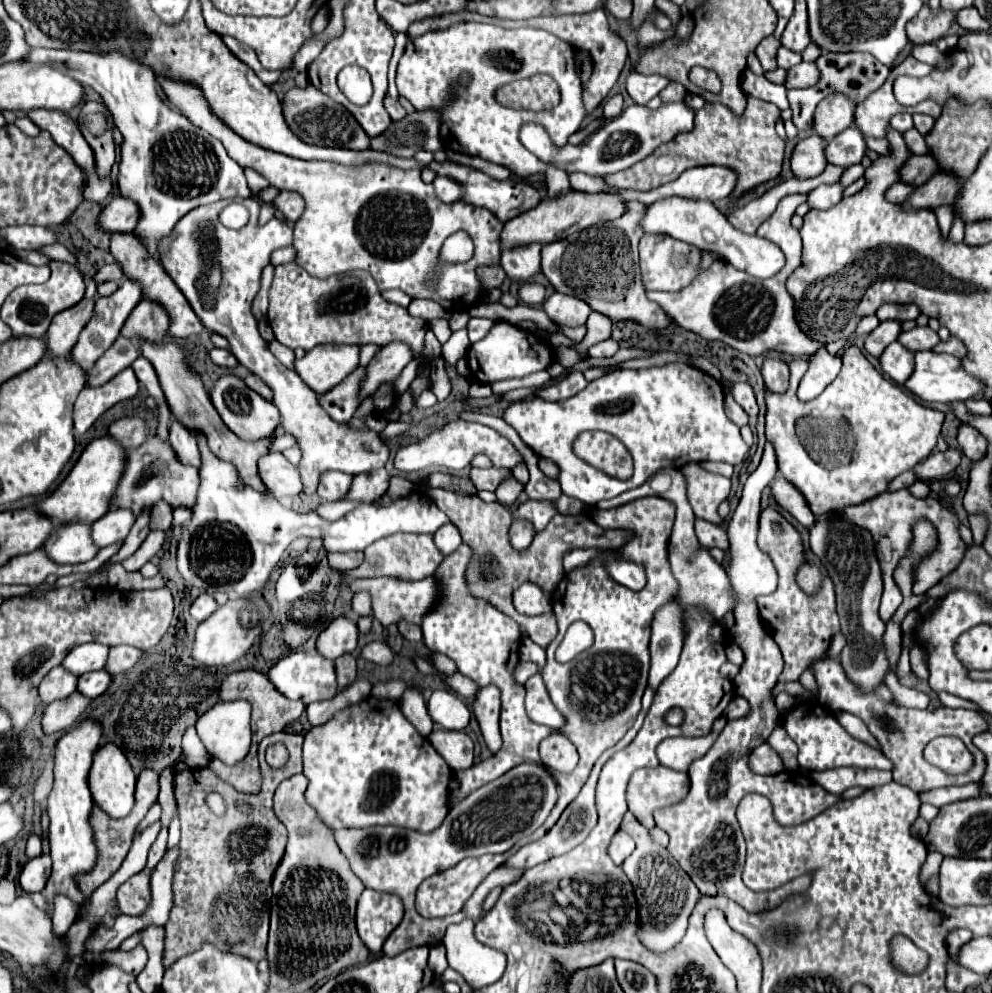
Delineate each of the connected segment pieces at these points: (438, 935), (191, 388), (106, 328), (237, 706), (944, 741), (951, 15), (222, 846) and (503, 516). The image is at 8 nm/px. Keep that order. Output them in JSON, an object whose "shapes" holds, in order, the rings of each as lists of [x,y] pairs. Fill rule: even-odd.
{"shapes":[[[[522,763],[522,765],[516,765],[514,769],[510,769],[508,773],[504,773],[502,777],[498,777],[492,786],[490,782],[470,793],[460,803],[460,807],[450,809],[446,819],[442,821],[442,825],[430,833],[408,831],[402,827],[394,827],[394,825],[388,825],[388,827],[376,825],[376,827],[366,827],[366,829],[336,831],[338,847],[348,857],[350,867],[362,879],[362,883],[370,889],[380,887],[382,891],[396,893],[404,901],[404,909],[406,909],[404,919],[396,927],[396,931],[386,939],[382,953],[392,957],[392,955],[398,955],[398,953],[410,949],[410,947],[436,945],[442,941],[442,935],[449,925],[460,923],[466,917],[470,917],[472,921],[480,919],[482,905],[484,905],[484,899],[488,897],[488,893],[494,887],[504,889],[506,885],[518,881],[524,871],[509,870],[504,866],[498,867],[480,883],[466,901],[461,912],[442,917],[442,919],[424,919],[416,913],[414,897],[416,897],[418,885],[426,877],[430,877],[446,867],[454,867],[456,863],[460,863],[466,857],[480,857],[484,853],[506,853],[510,847],[514,847],[520,841],[520,839],[510,839],[510,843],[506,843],[506,837],[512,837],[512,835],[524,831],[530,823],[532,823],[532,831],[538,829],[546,821],[550,811],[554,809],[556,799],[558,799],[556,781],[548,773],[548,769],[544,765]],[[486,798],[488,798],[488,807],[474,807]]],[[[138,339],[138,345],[140,345],[140,351],[142,355],[154,365],[156,369],[156,375],[160,379],[160,387],[164,391],[164,397],[166,397],[166,403],[172,411],[172,417],[176,421],[180,421],[190,433],[198,435],[202,433],[208,441],[208,447],[210,451],[222,459],[222,461],[228,461],[236,467],[238,471],[238,477],[240,477],[240,483],[246,485],[246,487],[252,487],[254,491],[260,491],[260,493],[268,493],[266,491],[266,485],[262,483],[260,479],[260,473],[258,473],[258,459],[266,453],[270,453],[270,445],[274,441],[274,435],[270,437],[264,437],[264,439],[258,439],[258,441],[244,441],[240,439],[238,435],[234,435],[226,425],[224,421],[220,419],[218,411],[214,409],[214,405],[210,403],[210,397],[206,395],[206,389],[202,385],[202,379],[200,375],[190,367],[188,363],[188,357],[182,349],[182,345],[178,343],[152,343],[152,341],[146,341],[146,339]]],[[[124,279],[124,283],[118,287],[116,293],[112,293],[110,297],[100,297],[100,301],[96,301],[94,307],[94,315],[90,319],[90,323],[84,327],[76,347],[74,347],[74,359],[78,359],[82,363],[82,367],[92,369],[92,365],[96,363],[96,359],[106,353],[106,349],[116,341],[116,337],[120,335],[128,315],[132,313],[132,309],[138,305],[138,301],[142,299],[142,285],[134,279]]],[[[244,699],[238,701],[218,701],[212,709],[208,709],[198,721],[196,721],[196,731],[206,749],[212,753],[212,757],[234,765],[244,759],[244,755],[250,749],[250,717],[252,717],[252,707]]],[[[958,737],[932,739],[924,749],[926,761],[940,767],[944,773],[960,775],[972,769],[974,757]]],[[[926,3],[920,13],[906,23],[906,35],[913,45],[924,45],[948,35],[950,27],[956,23],[956,11],[938,9],[936,13]]],[[[284,731],[274,733],[260,741],[258,761],[260,761],[260,771],[262,771],[262,789],[250,797],[244,797],[234,787],[220,781],[210,769],[188,769],[188,771],[174,775],[172,785],[174,785],[174,797],[178,803],[178,811],[180,811],[180,823],[182,823],[182,839],[180,839],[182,859],[178,859],[178,871],[174,873],[174,907],[172,907],[170,919],[166,923],[166,967],[174,959],[194,951],[194,947],[198,947],[198,943],[204,943],[204,941],[218,945],[222,951],[234,951],[234,953],[246,955],[254,961],[262,961],[266,957],[272,877],[284,857],[284,847],[286,847],[286,839],[288,839],[288,831],[284,829],[284,825],[280,823],[280,819],[276,817],[276,813],[272,809],[272,803],[274,803],[272,797],[274,797],[276,787],[284,779],[302,773],[302,743],[304,743],[302,733],[284,733]],[[276,741],[282,741],[288,747],[288,755],[290,755],[288,767],[282,771],[268,767],[268,763],[264,761],[266,747]],[[212,791],[220,793],[226,801],[226,813],[222,817],[214,815],[210,811],[210,807],[206,805],[206,797]],[[236,801],[248,801],[254,807],[254,811],[250,815],[240,813],[236,809]]],[[[428,489],[426,493],[448,515],[448,519],[460,529],[462,541],[474,547],[474,551],[478,551],[478,559],[470,563],[470,591],[474,591],[474,595],[478,597],[490,599],[490,603],[494,603],[502,613],[510,615],[516,623],[526,627],[528,637],[544,649],[552,643],[552,639],[558,633],[554,613],[544,613],[535,617],[518,615],[512,605],[512,591],[524,581],[534,581],[544,591],[554,591],[564,577],[562,559],[568,551],[578,549],[578,547],[582,549],[586,547],[618,549],[630,543],[630,539],[634,537],[632,531],[624,531],[624,529],[606,531],[600,525],[596,525],[588,515],[576,515],[576,517],[554,515],[548,527],[534,537],[534,543],[528,549],[518,551],[508,541],[508,509],[504,509],[502,505],[486,503],[478,495],[470,497],[470,495],[452,493],[446,489]]]]}

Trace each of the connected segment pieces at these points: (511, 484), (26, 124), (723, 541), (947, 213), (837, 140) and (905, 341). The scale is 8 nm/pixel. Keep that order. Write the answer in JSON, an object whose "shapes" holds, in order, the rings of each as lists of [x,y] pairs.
{"shapes":[[[[510,473],[510,475],[506,475],[506,477],[500,481],[500,485],[498,485],[498,489],[496,489],[498,503],[502,503],[502,505],[512,505],[522,491],[524,491],[524,485]]],[[[22,117],[22,119],[16,119],[16,123],[14,123],[24,135],[28,135],[28,137],[36,137],[38,133],[40,133],[40,129],[28,119],[28,117]]],[[[696,519],[696,537],[698,541],[712,549],[712,547],[720,547],[720,549],[726,549],[728,547],[728,537],[726,537],[726,531],[706,519]]],[[[940,205],[934,209],[936,217],[938,217],[938,224],[940,229],[942,229],[942,238],[947,239],[950,231],[950,225],[952,225],[952,205]]],[[[854,125],[844,129],[840,135],[836,135],[828,147],[826,147],[826,159],[830,159],[830,163],[840,165],[840,167],[850,167],[862,161],[862,157],[866,155],[868,147],[866,147],[866,139],[862,135],[862,131]]],[[[914,327],[910,331],[904,331],[898,337],[898,341],[910,351],[926,351],[926,349],[932,349],[936,343],[940,343],[940,337],[930,327]]]]}

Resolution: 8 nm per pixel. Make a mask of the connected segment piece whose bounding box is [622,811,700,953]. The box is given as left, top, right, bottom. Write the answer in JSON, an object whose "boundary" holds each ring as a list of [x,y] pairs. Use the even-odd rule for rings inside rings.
{"boundary":[[[630,811],[626,813],[622,821],[622,829],[630,833],[632,839],[636,841],[636,851],[622,863],[622,869],[636,889],[634,893],[636,893],[638,909],[640,909],[638,937],[642,937],[642,943],[652,951],[658,951],[658,953],[668,951],[676,943],[680,943],[680,939],[684,937],[688,927],[688,917],[694,905],[698,903],[700,891],[694,885],[694,881],[688,877],[688,873],[682,871],[678,863],[674,863],[674,857],[670,857],[668,849],[658,845],[652,839],[650,831],[642,827],[640,821]]]}

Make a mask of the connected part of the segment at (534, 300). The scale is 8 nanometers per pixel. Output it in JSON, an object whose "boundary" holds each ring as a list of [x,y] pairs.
{"boundary":[[[524,283],[518,289],[518,295],[528,305],[538,305],[544,301],[544,285],[540,283]]]}

